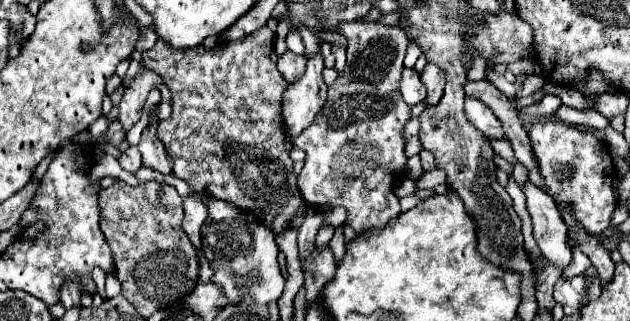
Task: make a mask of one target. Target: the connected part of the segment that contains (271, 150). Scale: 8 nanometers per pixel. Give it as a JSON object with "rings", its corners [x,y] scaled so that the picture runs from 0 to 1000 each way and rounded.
{"rings":[[[417,81],[408,100],[341,143],[335,156],[316,150],[271,150],[262,125],[227,162],[227,199],[246,218],[265,262],[271,287],[271,368],[256,374],[249,393],[249,430],[262,449],[268,486],[275,492],[275,542],[290,555],[310,598],[341,611],[344,623],[367,623],[392,660],[411,660],[433,723],[449,723],[465,673],[471,673],[487,642],[471,604],[471,548],[465,536],[465,498],[459,492],[462,449],[443,436],[443,399],[437,399],[437,361],[443,361],[443,312],[456,280],[456,255],[443,237],[440,206],[427,187],[433,162],[433,100]]]}

